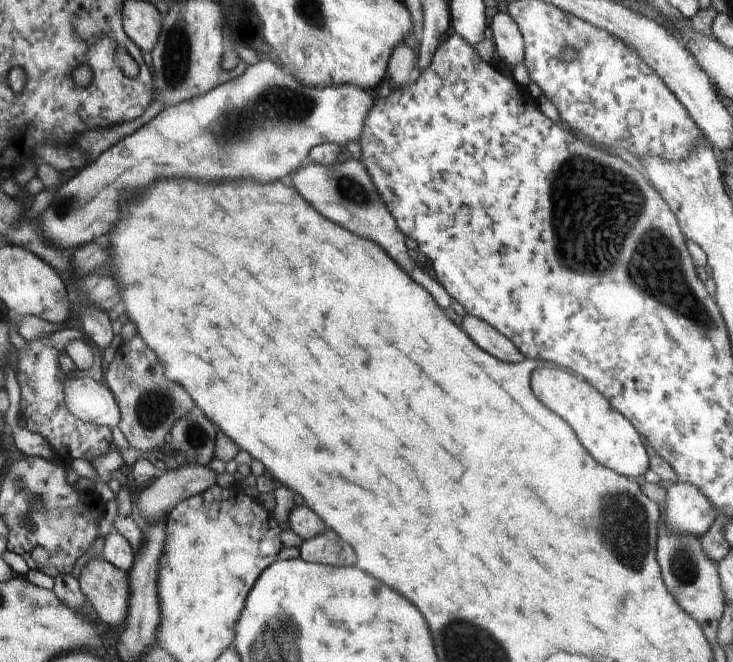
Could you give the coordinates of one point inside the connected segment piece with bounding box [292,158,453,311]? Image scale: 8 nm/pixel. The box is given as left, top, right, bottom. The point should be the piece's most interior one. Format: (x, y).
(344, 192)

